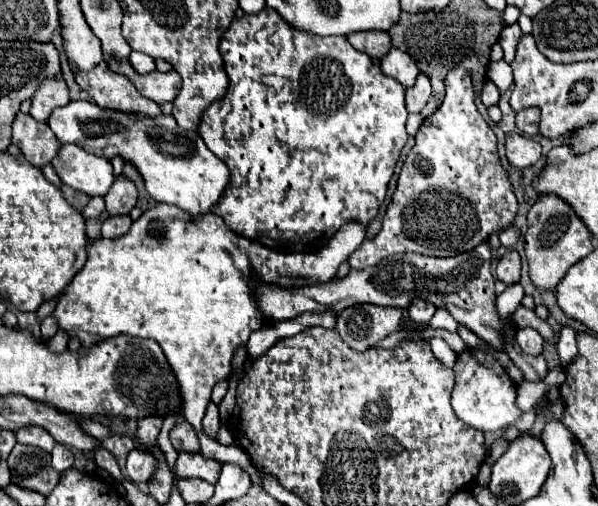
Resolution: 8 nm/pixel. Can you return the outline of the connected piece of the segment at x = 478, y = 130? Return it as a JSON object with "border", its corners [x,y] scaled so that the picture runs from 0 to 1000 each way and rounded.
{"border":[[[764,132],[747,144],[744,156],[744,196],[737,211],[707,239],[701,263],[694,267],[694,287],[681,302],[664,354],[664,374],[647,405],[640,449],[624,472],[610,472],[607,484],[590,496],[580,512],[587,532],[607,536],[607,528],[624,528],[647,504],[661,500],[701,500],[721,508],[758,508],[798,488],[804,476],[818,472],[821,460],[834,460],[858,445],[865,425],[865,389],[831,306],[831,271],[814,239],[794,211],[794,188],[788,176],[784,140]]]}

